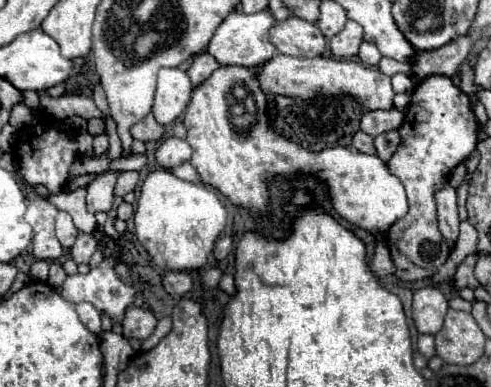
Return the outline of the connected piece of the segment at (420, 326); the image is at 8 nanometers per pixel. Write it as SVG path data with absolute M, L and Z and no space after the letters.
M423 287L413 295L413 321L419 333L435 335L443 327L449 305L437 287Z

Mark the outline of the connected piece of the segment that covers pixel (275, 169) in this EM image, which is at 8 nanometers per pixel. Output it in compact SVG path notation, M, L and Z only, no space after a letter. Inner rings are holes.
M221 65L205 83L193 89L191 101L187 105L183 125L187 129L187 143L193 149L191 165L199 171L201 179L219 189L235 205L251 209L259 217L269 203L267 179L273 175L295 175L295 173L313 173L321 181L327 181L329 195L335 211L345 217L349 223L367 229L375 237L387 237L389 227L403 219L409 211L407 195L403 183L389 171L387 163L375 155L359 153L357 149L333 147L319 153L303 149L285 137L273 133L267 115L267 95L263 93L257 73L249 67L239 65ZM237 83L245 85L257 103L257 121L245 131L237 131L227 117L227 91Z

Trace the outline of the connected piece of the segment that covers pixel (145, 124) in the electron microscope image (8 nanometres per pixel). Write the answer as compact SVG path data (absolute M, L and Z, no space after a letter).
M147 115L147 117L141 119L137 125L131 127L133 139L143 141L143 143L147 143L147 141L159 141L159 139L163 137L163 133L165 133L163 125L159 125L159 123L153 119L153 115Z

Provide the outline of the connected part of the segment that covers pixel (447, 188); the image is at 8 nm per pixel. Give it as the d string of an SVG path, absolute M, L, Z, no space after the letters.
M445 183L445 185L435 193L435 203L437 203L437 215L439 215L439 229L441 229L443 237L447 239L447 243L449 243L451 249L453 249L453 245L455 245L455 241L457 241L457 235L459 235L459 217L457 217L455 189L453 189L449 183Z

